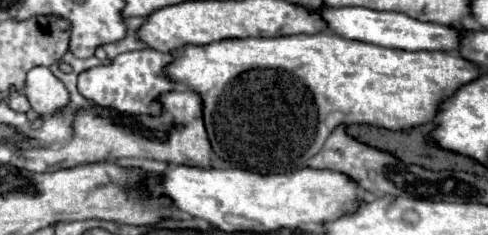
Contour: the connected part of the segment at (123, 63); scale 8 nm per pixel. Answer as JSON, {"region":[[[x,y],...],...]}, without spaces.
{"region":[[[150,49],[122,53],[110,65],[100,65],[82,71],[78,75],[78,91],[100,107],[114,107],[118,111],[134,111],[134,113],[158,111],[158,103],[154,103],[154,99],[158,99],[162,91],[172,91],[172,83],[162,75],[162,67],[170,63],[170,59],[172,59],[170,53]]]}

